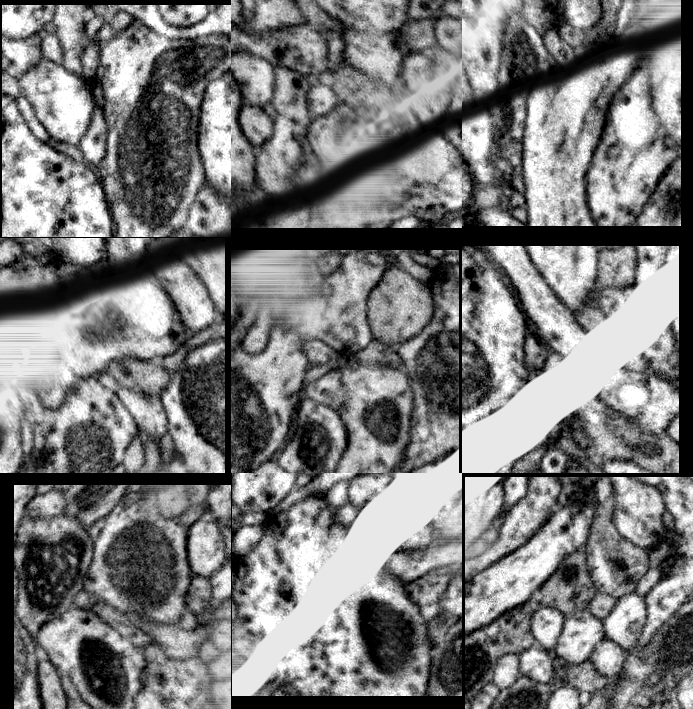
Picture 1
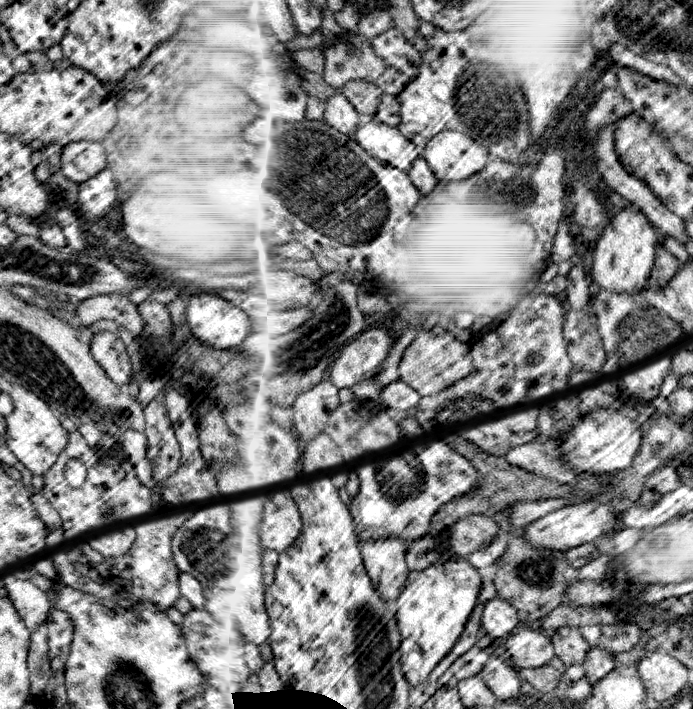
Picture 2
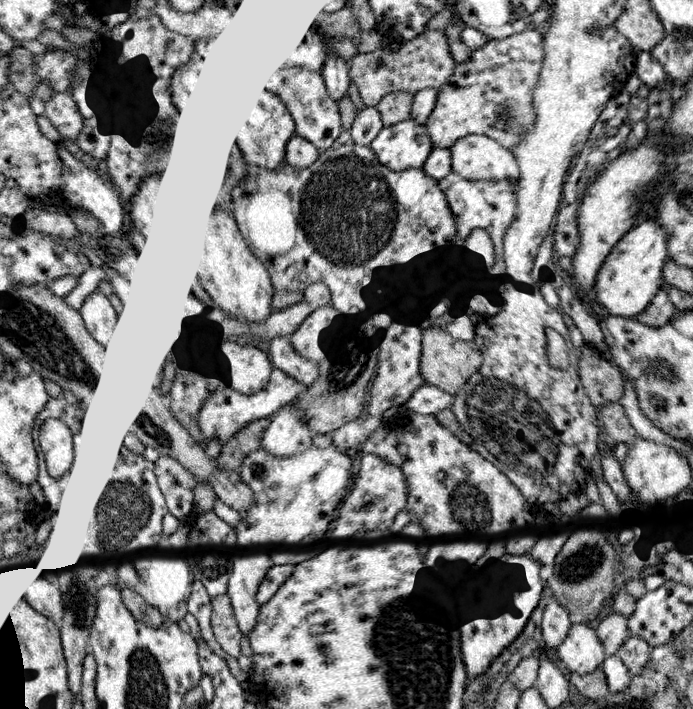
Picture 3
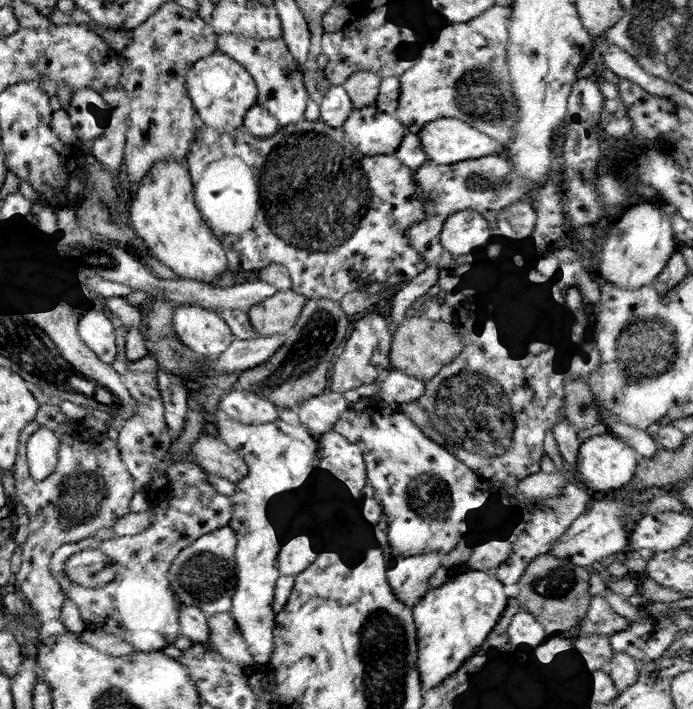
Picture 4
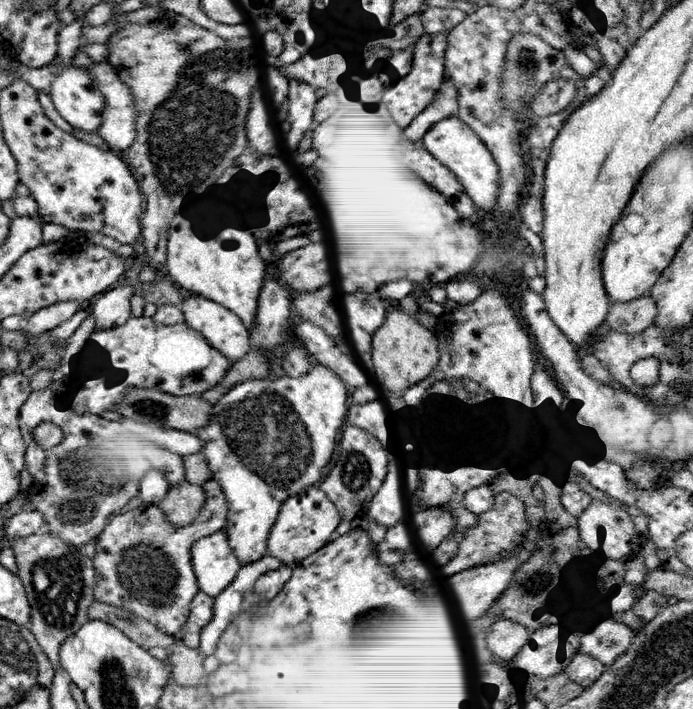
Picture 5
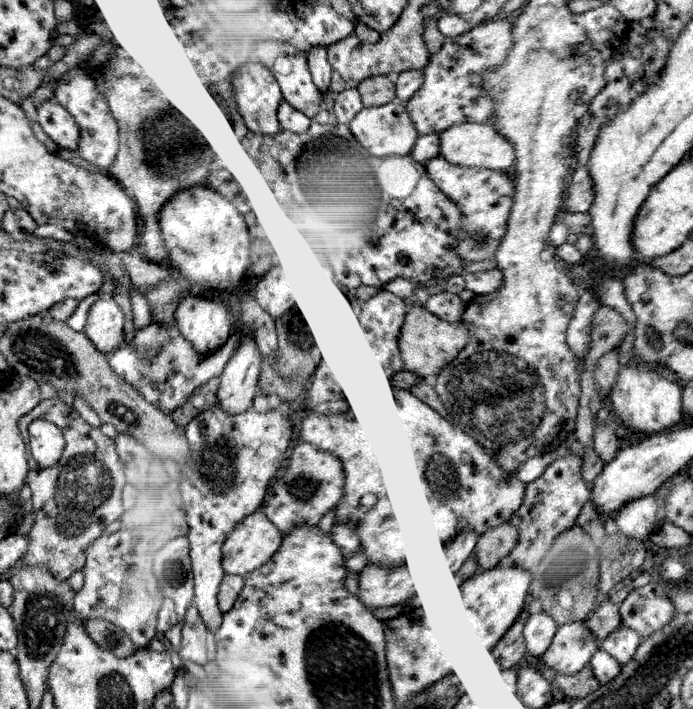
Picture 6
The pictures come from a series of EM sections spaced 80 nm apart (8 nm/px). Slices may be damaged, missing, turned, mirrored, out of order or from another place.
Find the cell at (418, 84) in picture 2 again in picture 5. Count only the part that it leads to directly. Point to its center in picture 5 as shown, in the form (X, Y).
(408, 100)

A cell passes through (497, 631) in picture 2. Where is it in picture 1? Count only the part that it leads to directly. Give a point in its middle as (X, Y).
(548, 625)

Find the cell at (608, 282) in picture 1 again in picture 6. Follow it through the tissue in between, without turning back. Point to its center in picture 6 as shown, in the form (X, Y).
(689, 255)

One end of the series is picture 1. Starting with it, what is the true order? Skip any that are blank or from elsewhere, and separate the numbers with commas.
1, 5, 6, 3, 4, 2

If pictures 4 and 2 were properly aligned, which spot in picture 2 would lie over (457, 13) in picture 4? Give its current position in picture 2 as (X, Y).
(454, 18)

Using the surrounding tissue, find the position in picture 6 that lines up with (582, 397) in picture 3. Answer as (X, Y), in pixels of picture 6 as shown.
(576, 348)

